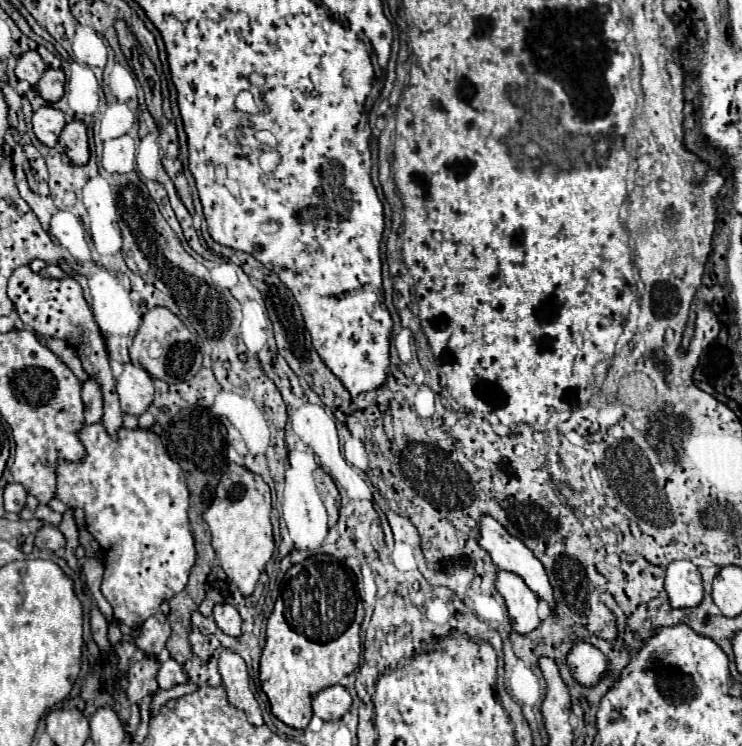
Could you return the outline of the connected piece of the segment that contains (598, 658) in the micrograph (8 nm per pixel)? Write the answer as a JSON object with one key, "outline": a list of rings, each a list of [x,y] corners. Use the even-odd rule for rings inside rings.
{"outline":[[[574,643],[568,659],[566,659],[574,679],[582,687],[596,687],[602,679],[602,675],[608,671],[608,659],[606,655],[592,647],[590,643]]]}

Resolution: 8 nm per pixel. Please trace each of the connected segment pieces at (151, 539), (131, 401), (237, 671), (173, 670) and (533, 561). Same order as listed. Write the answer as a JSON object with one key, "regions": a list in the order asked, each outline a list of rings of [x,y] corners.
{"regions":[[[[94,423],[94,425],[84,425],[80,431],[80,441],[86,447],[86,457],[80,459],[80,463],[68,463],[66,459],[60,459],[60,463],[56,463],[56,499],[60,499],[66,507],[70,509],[82,509],[86,515],[86,529],[90,531],[90,535],[98,541],[98,545],[104,551],[112,551],[112,559],[102,559],[104,563],[104,579],[102,579],[102,595],[106,597],[106,601],[112,605],[114,611],[114,619],[128,625],[130,629],[138,629],[148,617],[156,615],[162,601],[170,601],[176,593],[180,593],[186,583],[188,583],[188,573],[196,561],[196,551],[194,551],[194,539],[192,539],[192,529],[190,529],[190,521],[188,521],[188,487],[186,487],[186,477],[182,473],[182,467],[178,465],[178,461],[174,461],[168,451],[164,449],[160,437],[150,431],[150,429],[126,429],[120,427],[118,431],[118,439],[112,439],[106,431],[106,427],[102,423]]],[[[132,363],[124,365],[122,375],[116,379],[116,389],[120,395],[122,411],[136,417],[144,413],[154,399],[154,387],[148,371],[134,367]]],[[[222,651],[220,659],[218,659],[218,671],[222,675],[222,685],[228,693],[228,701],[242,709],[248,715],[248,721],[256,727],[262,725],[262,713],[260,707],[250,691],[250,679],[248,679],[248,671],[246,671],[246,663],[240,655],[236,655],[234,651]]],[[[168,659],[166,663],[160,665],[156,679],[158,679],[160,689],[170,689],[178,683],[186,683],[186,673],[184,673],[184,667],[180,663],[176,663],[174,659]]],[[[482,517],[480,523],[478,523],[478,529],[480,529],[480,537],[478,537],[478,543],[482,549],[486,549],[492,557],[492,561],[498,565],[498,569],[504,569],[504,571],[512,571],[516,575],[520,575],[524,579],[524,583],[530,587],[530,591],[540,599],[544,601],[550,611],[556,609],[556,599],[554,599],[554,593],[552,593],[552,585],[548,581],[548,575],[546,575],[546,569],[544,565],[536,559],[536,555],[532,555],[532,551],[516,537],[512,537],[502,523],[498,523],[496,519],[492,517]]]]}

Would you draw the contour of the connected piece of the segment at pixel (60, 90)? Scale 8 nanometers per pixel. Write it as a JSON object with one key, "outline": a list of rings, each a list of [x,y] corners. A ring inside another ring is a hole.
{"outline":[[[46,69],[42,79],[36,85],[36,91],[46,103],[56,103],[64,95],[64,71],[62,69]]]}

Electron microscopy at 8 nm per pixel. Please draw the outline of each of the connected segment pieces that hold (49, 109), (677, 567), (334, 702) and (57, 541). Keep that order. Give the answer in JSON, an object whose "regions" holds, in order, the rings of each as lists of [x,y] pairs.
{"regions":[[[[52,105],[40,107],[32,117],[32,131],[46,147],[54,147],[58,143],[64,125],[64,113],[54,109]]],[[[674,561],[666,571],[664,589],[672,609],[698,607],[702,603],[702,577],[694,563]]],[[[332,685],[322,689],[312,701],[314,715],[318,715],[324,721],[338,721],[350,709],[350,705],[352,697],[342,685]]],[[[44,525],[36,537],[34,537],[34,547],[38,549],[48,549],[48,551],[56,551],[56,549],[62,549],[64,547],[64,535],[52,527],[52,525]]]]}

